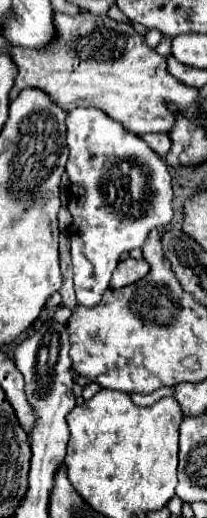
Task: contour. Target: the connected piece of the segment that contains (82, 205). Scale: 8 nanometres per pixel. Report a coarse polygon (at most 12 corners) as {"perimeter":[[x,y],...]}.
{"perimeter":[[69,111],[75,295],[95,307],[119,255],[173,219],[143,137]]}

